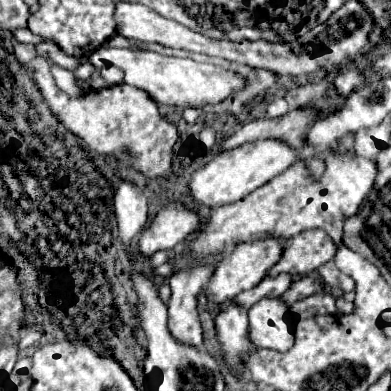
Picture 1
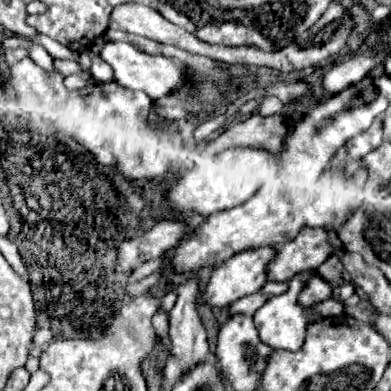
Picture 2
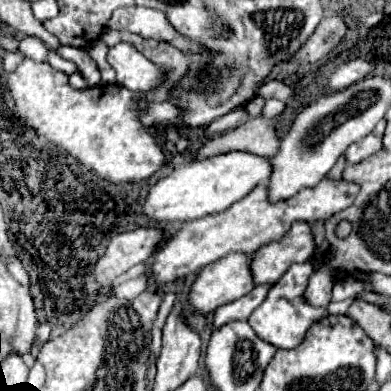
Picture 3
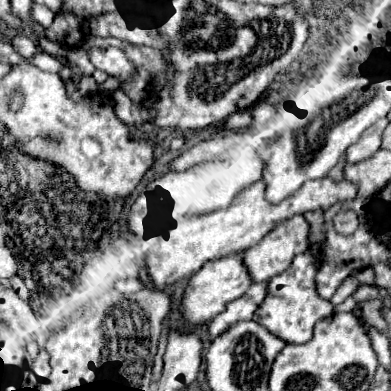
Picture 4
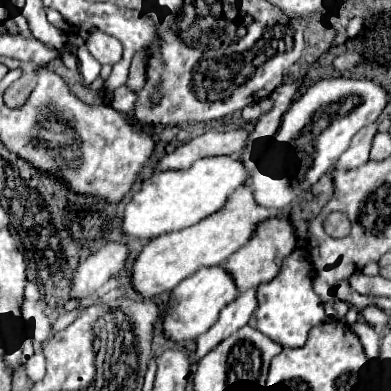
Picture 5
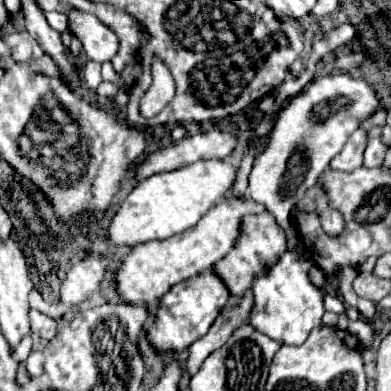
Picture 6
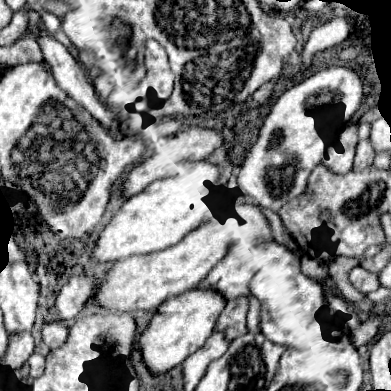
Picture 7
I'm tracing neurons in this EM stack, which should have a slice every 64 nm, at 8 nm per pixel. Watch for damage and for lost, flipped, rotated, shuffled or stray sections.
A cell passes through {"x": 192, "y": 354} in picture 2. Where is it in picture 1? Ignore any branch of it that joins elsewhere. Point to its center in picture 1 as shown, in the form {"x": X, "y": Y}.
{"x": 187, "y": 284}

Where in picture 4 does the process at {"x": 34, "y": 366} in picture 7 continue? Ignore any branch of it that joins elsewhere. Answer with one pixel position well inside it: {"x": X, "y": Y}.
{"x": 41, "y": 367}

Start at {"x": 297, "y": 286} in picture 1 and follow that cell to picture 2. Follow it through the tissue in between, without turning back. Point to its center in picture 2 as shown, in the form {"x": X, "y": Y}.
{"x": 317, "y": 289}

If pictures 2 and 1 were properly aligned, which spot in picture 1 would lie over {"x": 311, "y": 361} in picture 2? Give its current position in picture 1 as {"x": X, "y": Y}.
{"x": 306, "y": 360}

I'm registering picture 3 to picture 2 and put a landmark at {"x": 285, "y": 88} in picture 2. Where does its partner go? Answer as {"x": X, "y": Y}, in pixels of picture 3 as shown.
{"x": 290, "y": 89}

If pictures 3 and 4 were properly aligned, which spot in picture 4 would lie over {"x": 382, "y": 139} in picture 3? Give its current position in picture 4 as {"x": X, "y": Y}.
{"x": 387, "y": 134}

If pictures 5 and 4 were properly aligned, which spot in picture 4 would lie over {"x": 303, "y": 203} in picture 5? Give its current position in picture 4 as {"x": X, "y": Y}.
{"x": 308, "y": 198}

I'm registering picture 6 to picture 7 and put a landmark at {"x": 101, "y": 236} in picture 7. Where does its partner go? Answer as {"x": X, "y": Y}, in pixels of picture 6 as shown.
{"x": 98, "y": 230}

